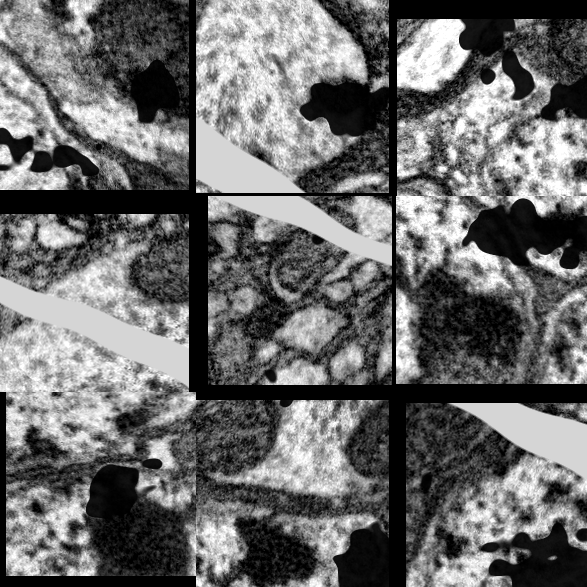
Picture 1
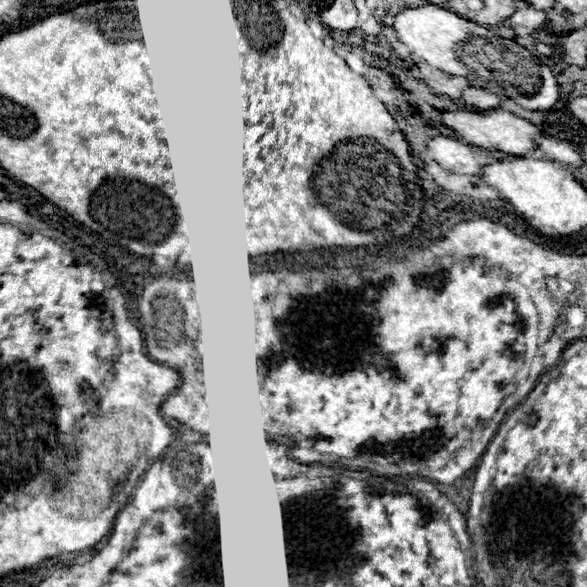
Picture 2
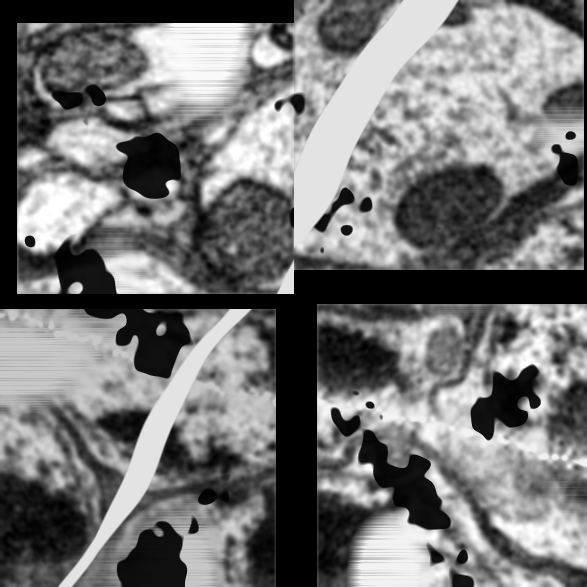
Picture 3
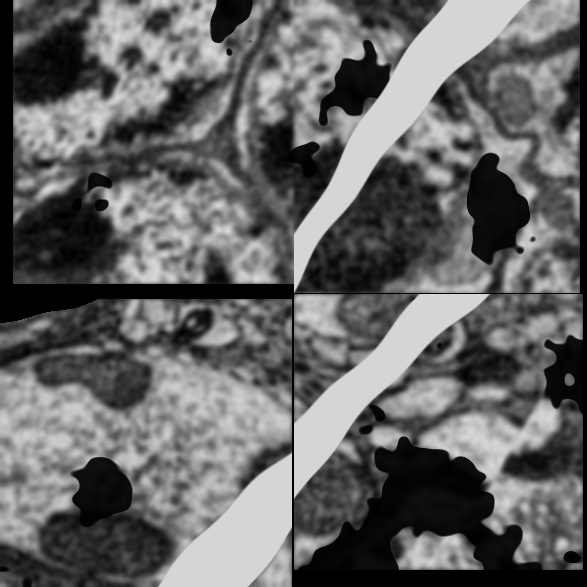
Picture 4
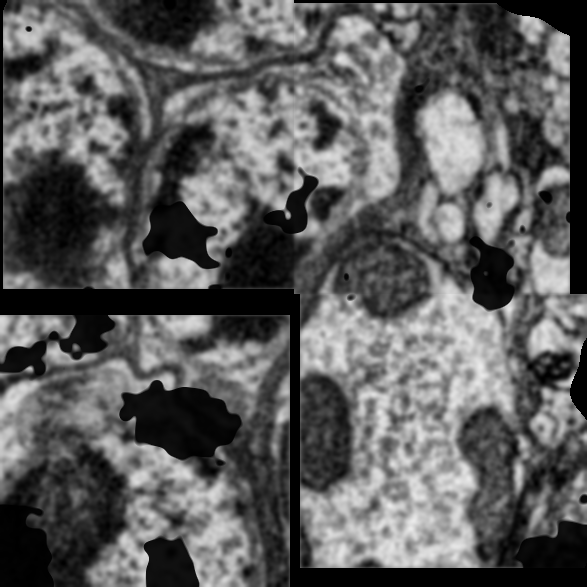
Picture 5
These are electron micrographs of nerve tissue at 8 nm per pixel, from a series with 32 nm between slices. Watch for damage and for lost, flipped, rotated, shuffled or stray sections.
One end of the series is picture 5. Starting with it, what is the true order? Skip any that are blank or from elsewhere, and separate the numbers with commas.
5, 2, 4, 3, 1

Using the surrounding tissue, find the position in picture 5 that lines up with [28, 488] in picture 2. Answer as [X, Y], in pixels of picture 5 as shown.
[26, 464]

